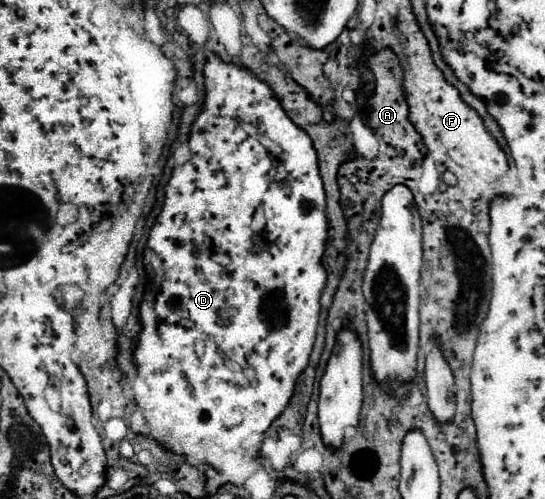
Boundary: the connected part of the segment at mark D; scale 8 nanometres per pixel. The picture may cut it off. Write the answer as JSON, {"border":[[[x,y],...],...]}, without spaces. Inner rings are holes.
{"border":[[[211,55],[211,59],[205,65],[205,87],[207,87],[207,95],[205,95],[205,105],[203,111],[197,115],[193,127],[191,127],[191,139],[189,139],[189,149],[191,149],[191,159],[173,169],[173,175],[165,187],[165,203],[163,209],[149,233],[147,248],[151,249],[161,257],[163,267],[165,267],[165,277],[161,283],[161,289],[155,297],[155,303],[141,303],[141,333],[137,337],[135,343],[135,365],[139,375],[145,379],[145,383],[151,389],[151,401],[155,405],[155,425],[151,429],[151,437],[157,439],[163,447],[179,453],[179,455],[187,455],[191,461],[205,461],[205,449],[237,449],[239,443],[249,435],[249,433],[265,433],[267,427],[271,425],[273,419],[279,417],[279,413],[283,411],[283,407],[287,407],[287,399],[291,397],[291,391],[295,389],[295,381],[299,377],[299,373],[307,367],[309,361],[309,353],[313,349],[315,343],[315,331],[317,331],[317,323],[319,323],[319,297],[321,291],[325,287],[327,281],[327,273],[321,265],[321,255],[325,249],[325,239],[327,239],[327,217],[325,217],[325,189],[323,189],[323,181],[317,169],[317,153],[313,149],[311,139],[307,137],[305,131],[299,131],[299,127],[295,127],[291,123],[291,119],[287,119],[283,107],[279,105],[279,101],[275,99],[275,95],[271,95],[271,89],[255,79],[247,69],[241,69],[239,65],[229,65],[219,61],[217,55]],[[257,207],[263,207],[265,215],[267,215],[267,235],[263,235],[271,249],[255,255],[251,251],[253,241],[251,241],[251,219],[257,211]],[[205,237],[211,239],[211,247],[205,247]],[[213,253],[221,253],[221,255],[229,255],[229,263],[221,265],[213,259]],[[179,321],[191,321],[193,327],[191,329],[183,329],[179,325]],[[201,339],[205,341],[205,353],[201,357],[195,355],[195,341]]]}

